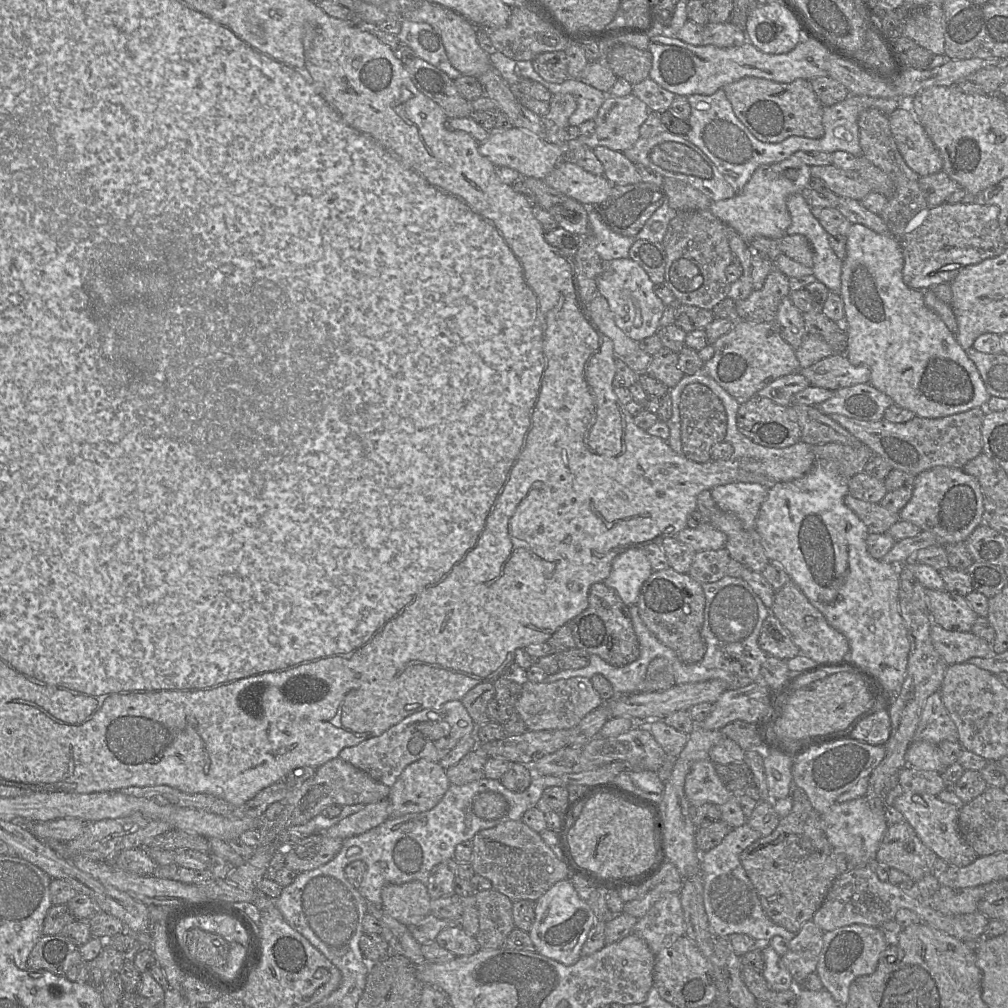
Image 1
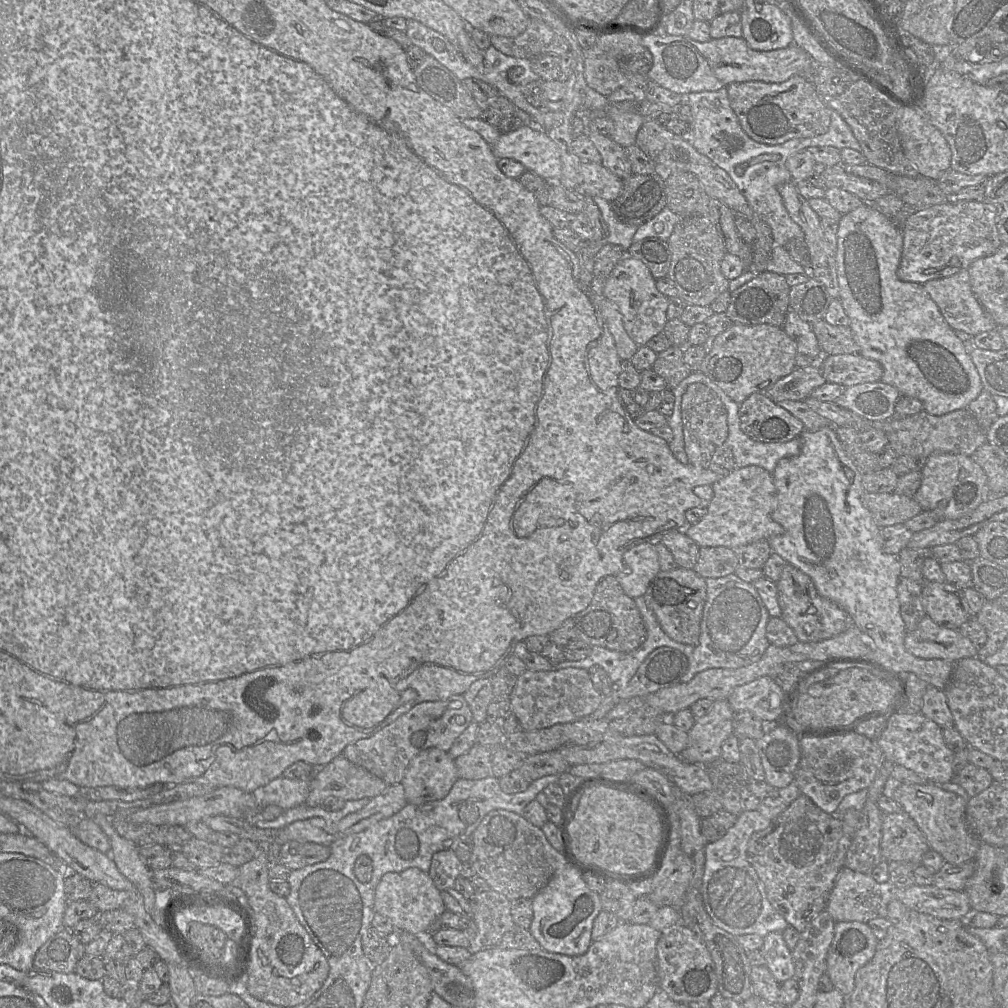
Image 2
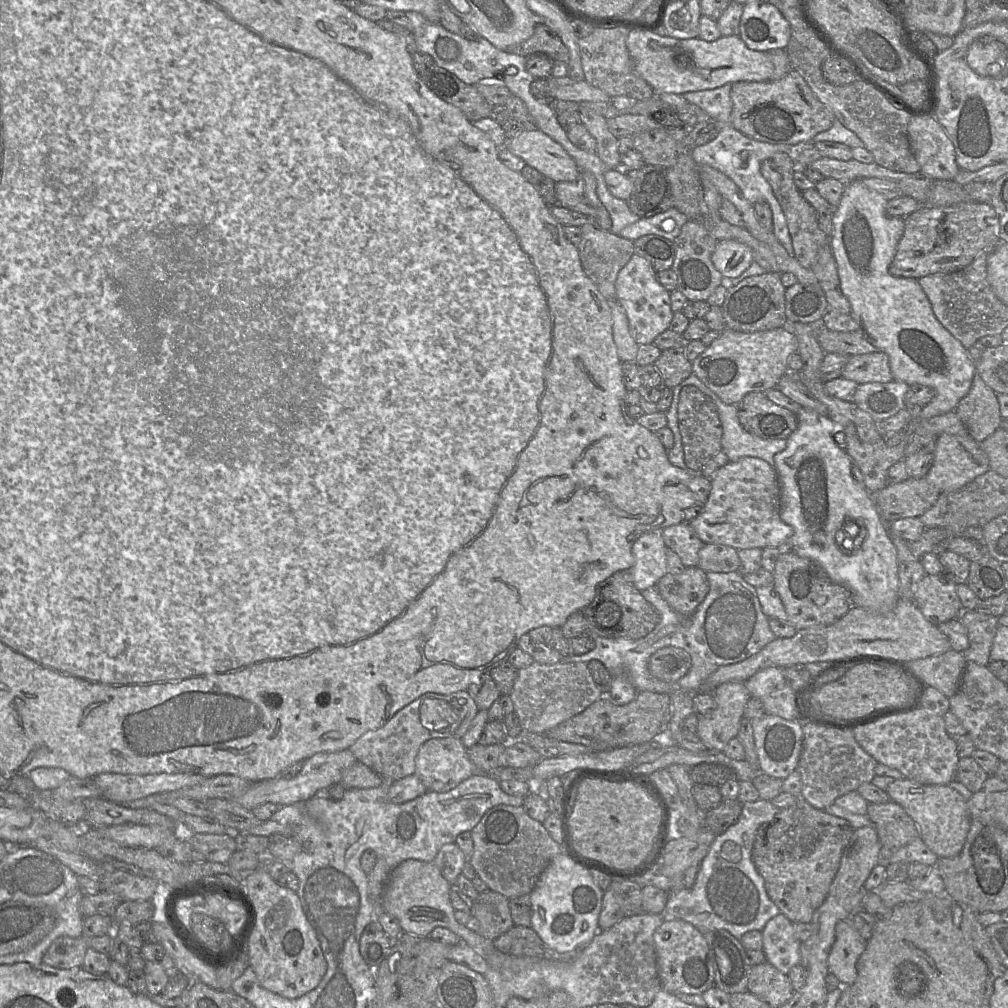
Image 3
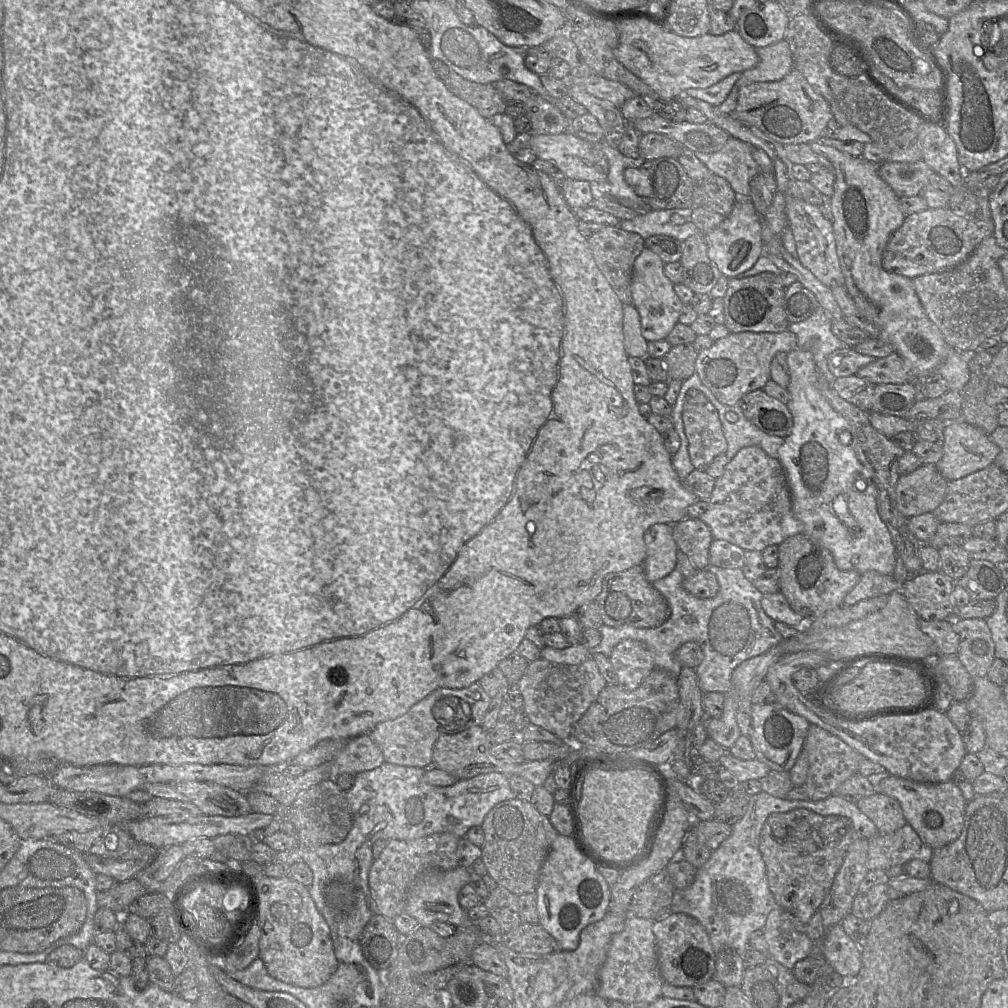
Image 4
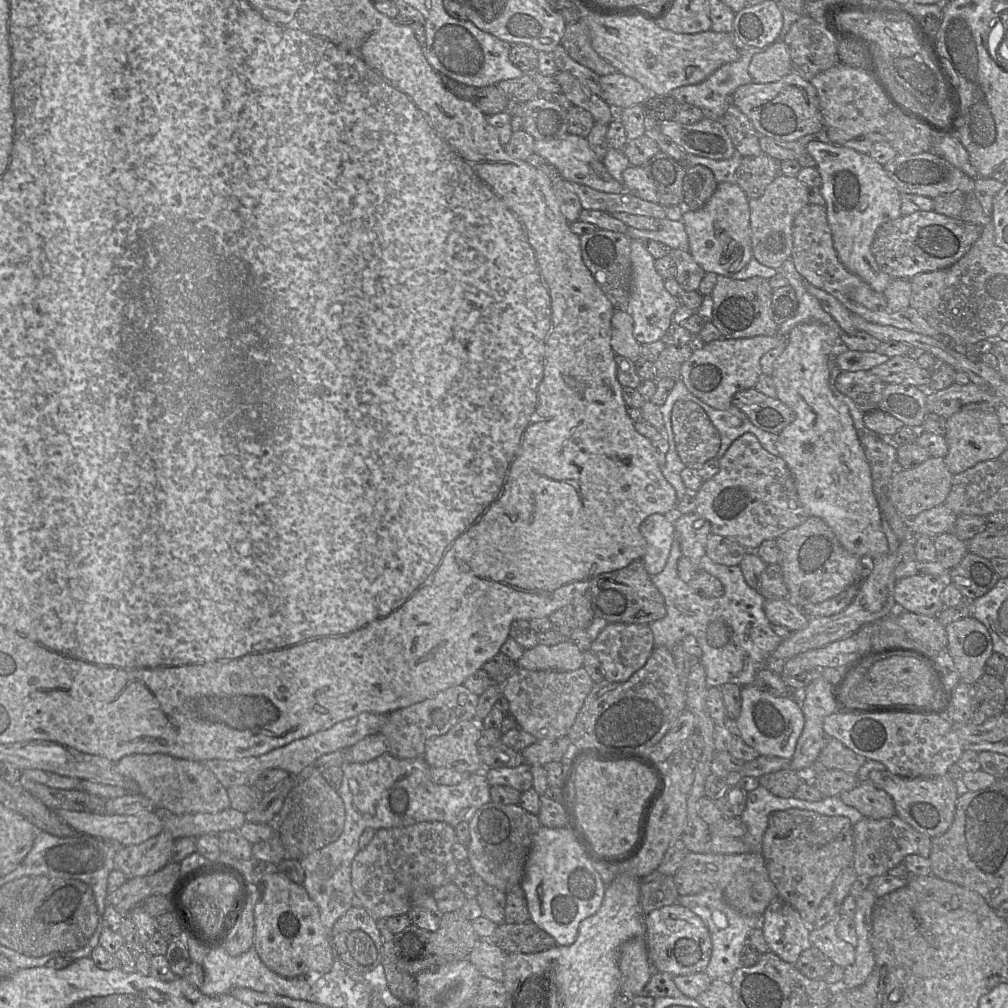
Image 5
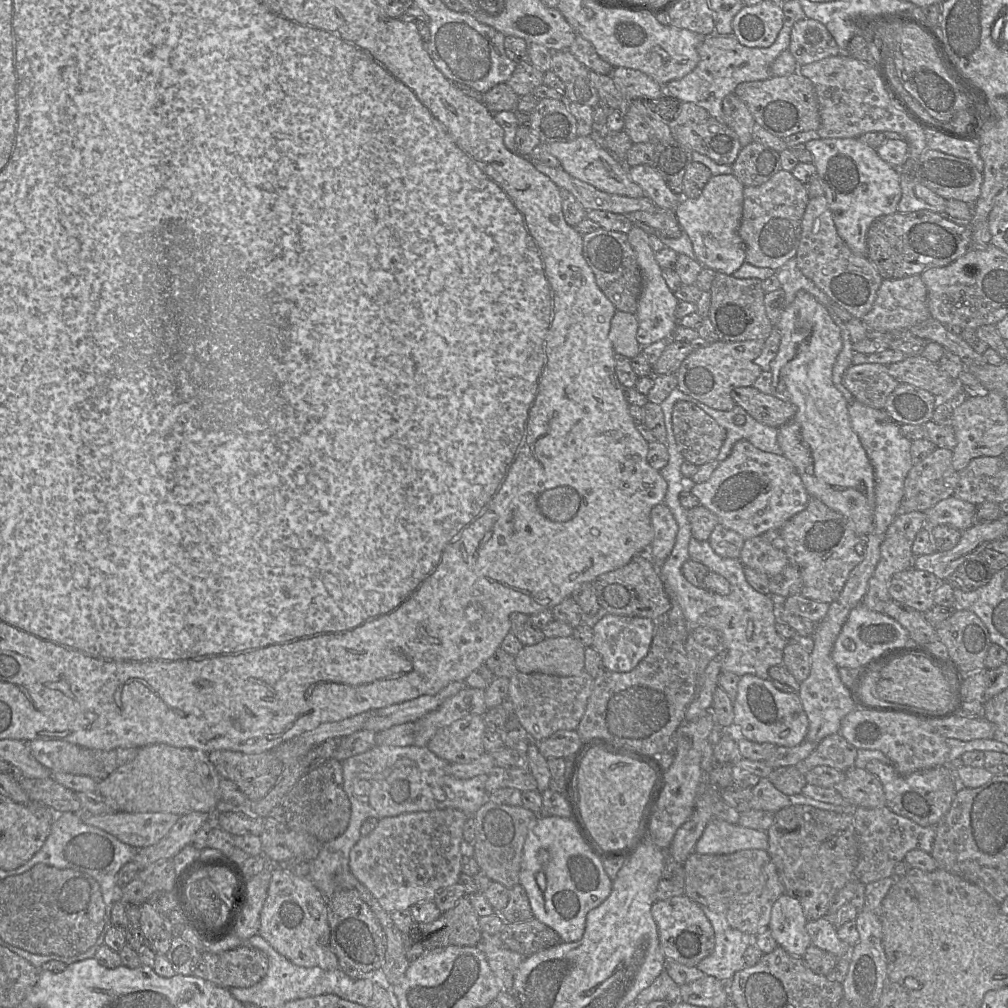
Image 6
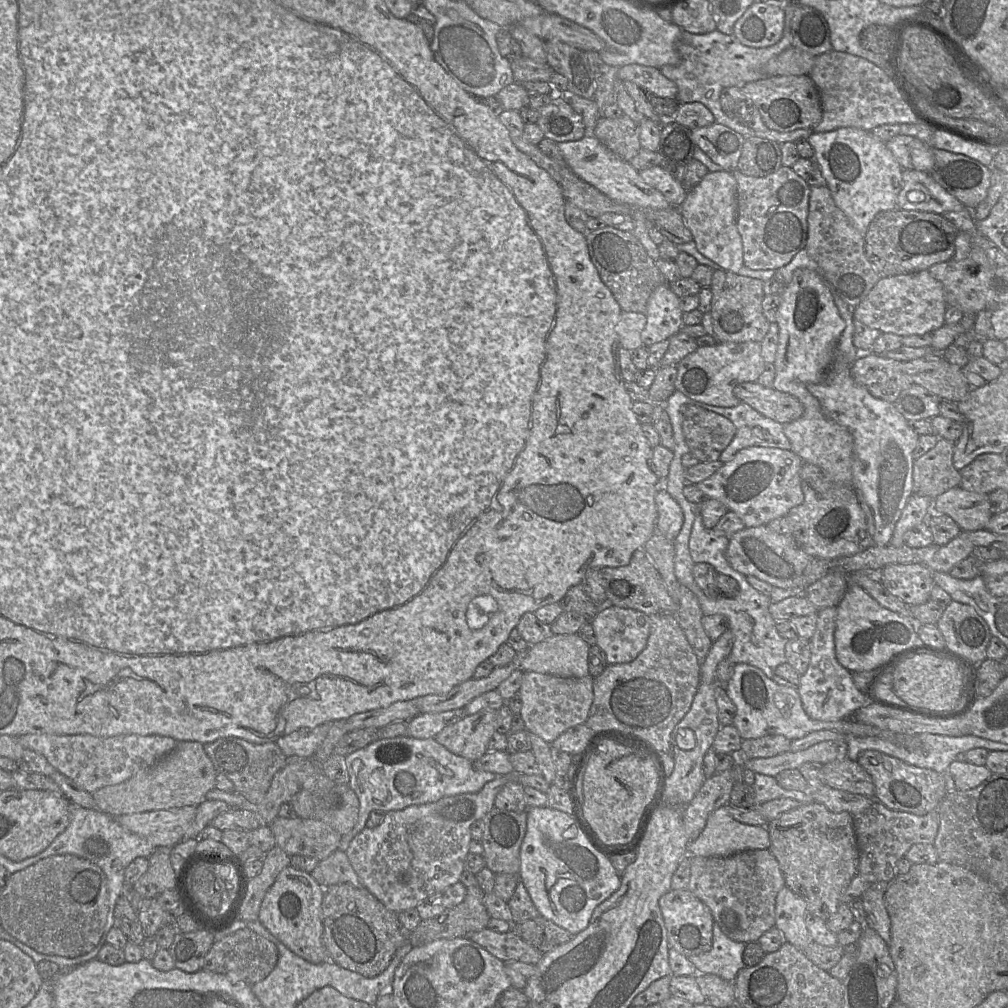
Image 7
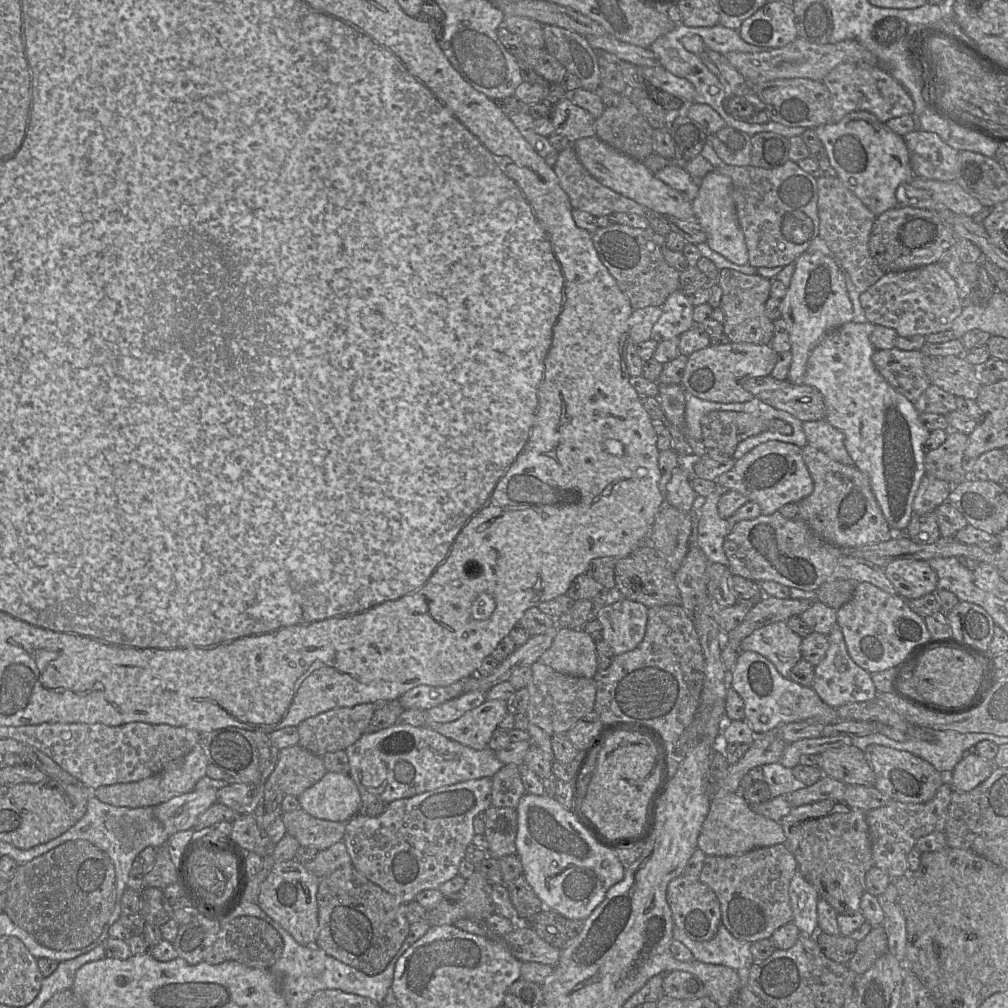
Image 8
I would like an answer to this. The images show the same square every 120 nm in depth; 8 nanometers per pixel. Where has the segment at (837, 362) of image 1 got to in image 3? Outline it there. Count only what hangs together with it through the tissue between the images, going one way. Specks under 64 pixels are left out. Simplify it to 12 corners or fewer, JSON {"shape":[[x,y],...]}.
{"shape":[[884,352],[849,356],[842,378],[859,385],[894,380]]}

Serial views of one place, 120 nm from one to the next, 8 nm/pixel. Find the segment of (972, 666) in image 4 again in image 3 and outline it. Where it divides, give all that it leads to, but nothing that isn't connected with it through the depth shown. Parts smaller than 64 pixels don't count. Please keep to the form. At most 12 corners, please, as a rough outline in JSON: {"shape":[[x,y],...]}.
{"shape":[[965,610],[966,661],[987,666],[996,616]]}

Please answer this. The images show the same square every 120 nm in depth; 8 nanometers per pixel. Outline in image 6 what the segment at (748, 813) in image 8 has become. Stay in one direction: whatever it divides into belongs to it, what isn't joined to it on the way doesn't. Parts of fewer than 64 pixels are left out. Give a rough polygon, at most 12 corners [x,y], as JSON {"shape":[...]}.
{"shape":[[712,819],[699,854],[767,851],[767,831]]}

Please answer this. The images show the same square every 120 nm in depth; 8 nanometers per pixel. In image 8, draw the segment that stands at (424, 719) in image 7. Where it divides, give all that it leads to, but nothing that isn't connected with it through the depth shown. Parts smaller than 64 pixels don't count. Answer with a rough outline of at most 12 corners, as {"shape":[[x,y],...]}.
{"shape":[[465,692],[426,710],[425,726],[457,720],[486,700]]}

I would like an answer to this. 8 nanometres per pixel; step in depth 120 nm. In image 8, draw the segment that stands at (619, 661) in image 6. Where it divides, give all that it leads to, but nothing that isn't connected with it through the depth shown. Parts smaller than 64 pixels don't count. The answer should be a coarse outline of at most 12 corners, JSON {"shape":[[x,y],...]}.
{"shape":[[629,599],[597,615],[615,655],[643,640],[648,608]]}

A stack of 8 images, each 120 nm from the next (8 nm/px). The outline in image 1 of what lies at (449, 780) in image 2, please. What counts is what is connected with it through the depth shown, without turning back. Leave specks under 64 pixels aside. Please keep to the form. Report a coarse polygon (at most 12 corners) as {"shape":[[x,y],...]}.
{"shape":[[439,762],[409,764],[390,787],[389,817],[431,810],[450,785]]}

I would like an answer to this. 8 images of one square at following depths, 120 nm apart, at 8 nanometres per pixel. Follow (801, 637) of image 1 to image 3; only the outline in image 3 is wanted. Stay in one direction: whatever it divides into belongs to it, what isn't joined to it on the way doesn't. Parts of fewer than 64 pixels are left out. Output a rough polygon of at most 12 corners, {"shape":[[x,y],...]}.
{"shape":[[783,551],[773,585],[797,630],[853,606],[815,560]]}

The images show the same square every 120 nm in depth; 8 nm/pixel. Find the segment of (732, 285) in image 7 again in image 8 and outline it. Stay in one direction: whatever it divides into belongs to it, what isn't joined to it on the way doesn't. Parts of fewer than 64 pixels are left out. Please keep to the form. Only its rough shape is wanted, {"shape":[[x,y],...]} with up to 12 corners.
{"shape":[[721,269],[731,342],[770,345],[771,280]]}

